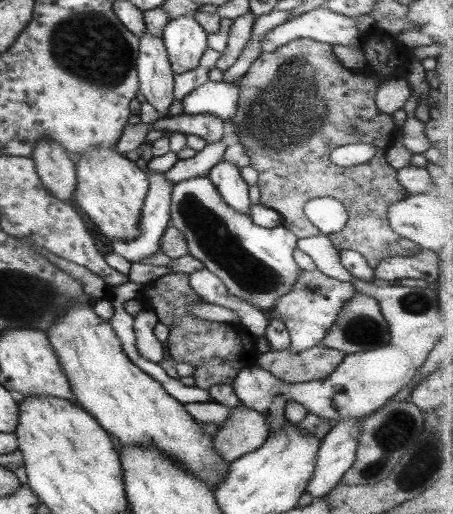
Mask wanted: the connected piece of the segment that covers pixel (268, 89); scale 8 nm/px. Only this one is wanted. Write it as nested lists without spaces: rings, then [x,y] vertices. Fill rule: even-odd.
[[[376,28],[362,35],[361,40],[360,49],[366,59],[366,70],[359,73],[343,68],[331,52],[330,45],[308,38],[290,40],[274,52],[259,56],[238,80],[239,98],[235,113],[230,120],[222,121],[236,126],[238,142],[250,158],[249,166],[258,172],[255,184],[259,189],[259,203],[276,211],[281,217],[282,226],[297,239],[318,235],[318,229],[303,214],[303,205],[315,197],[333,197],[345,207],[348,218],[340,231],[330,234],[332,245],[338,250],[357,251],[368,268],[374,270],[385,258],[408,257],[418,253],[421,247],[394,233],[387,220],[389,205],[408,197],[409,193],[398,183],[397,170],[392,169],[385,160],[386,150],[395,141],[399,125],[374,105],[374,95],[380,81],[402,75],[404,66],[410,60],[409,43],[401,38],[385,36]],[[349,143],[369,143],[375,150],[366,163],[350,167],[334,165],[329,160],[329,153],[335,147]]]

